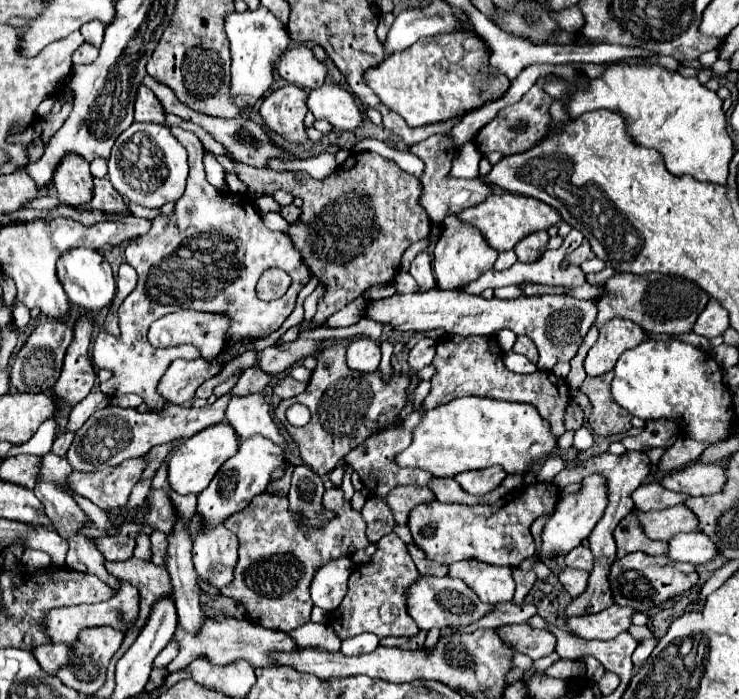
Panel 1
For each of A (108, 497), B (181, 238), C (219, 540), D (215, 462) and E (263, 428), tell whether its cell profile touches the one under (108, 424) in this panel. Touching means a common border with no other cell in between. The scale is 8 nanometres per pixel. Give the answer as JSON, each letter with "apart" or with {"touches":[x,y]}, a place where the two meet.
{"A":{"touches":[111,465]},"B":{"touches":[160,409]},"C":"apart","D":{"touches":[202,429]},"E":{"touches":[238,397]}}

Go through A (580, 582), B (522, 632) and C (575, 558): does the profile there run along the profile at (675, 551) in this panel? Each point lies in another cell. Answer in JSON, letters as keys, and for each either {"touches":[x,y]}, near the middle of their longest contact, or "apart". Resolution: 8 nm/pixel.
{"A":"apart","B":"apart","C":"apart"}

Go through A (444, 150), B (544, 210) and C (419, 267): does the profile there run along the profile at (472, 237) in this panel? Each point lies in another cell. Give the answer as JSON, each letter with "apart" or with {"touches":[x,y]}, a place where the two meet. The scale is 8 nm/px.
{"A":{"touches":[448,215]},"B":{"touches":[479,231]},"C":{"touches":[432,270]}}

